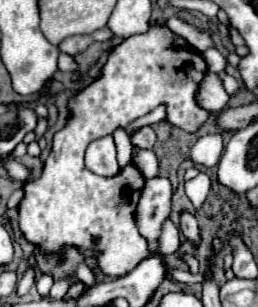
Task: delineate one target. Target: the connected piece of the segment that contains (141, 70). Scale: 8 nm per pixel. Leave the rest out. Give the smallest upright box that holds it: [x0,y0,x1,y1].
[19,24,209,278]

